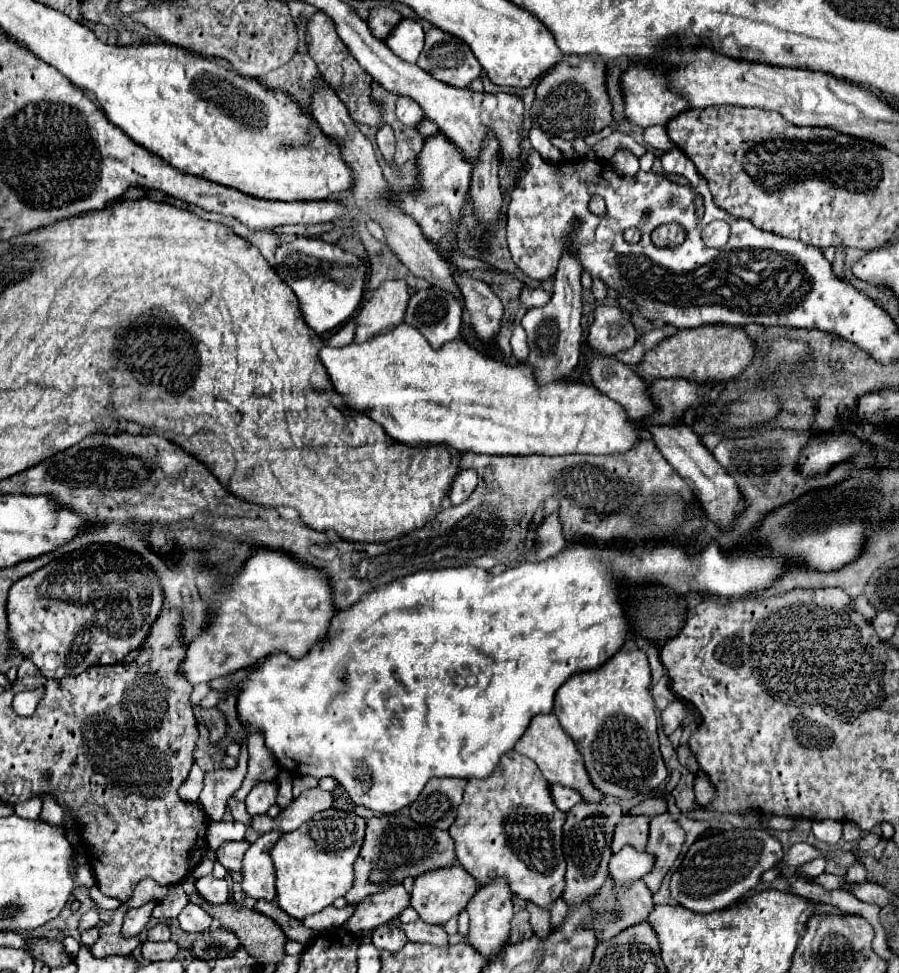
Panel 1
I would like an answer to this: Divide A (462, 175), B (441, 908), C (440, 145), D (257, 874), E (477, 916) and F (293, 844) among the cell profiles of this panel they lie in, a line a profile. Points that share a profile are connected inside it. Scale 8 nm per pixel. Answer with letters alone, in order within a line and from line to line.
A C
B
D
E
F

